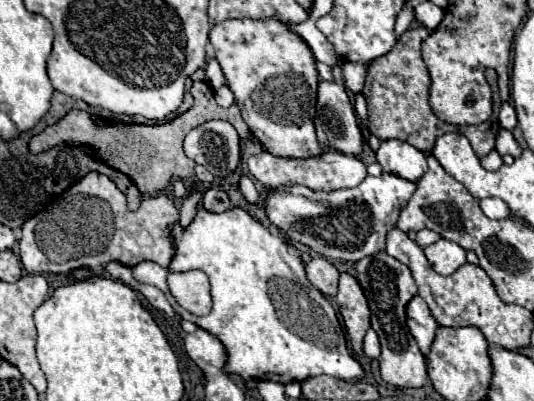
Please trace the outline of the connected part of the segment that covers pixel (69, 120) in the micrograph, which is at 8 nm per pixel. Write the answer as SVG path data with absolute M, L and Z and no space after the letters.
M194 81L190 91L194 97L194 105L186 113L178 115L174 121L162 123L162 125L136 125L136 123L126 125L120 121L92 119L90 111L74 109L60 123L46 127L44 133L32 137L28 143L28 151L38 155L38 153L44 153L44 151L60 145L60 143L88 147L98 161L128 175L142 195L156 195L156 193L164 191L172 179L194 177L194 161L188 159L182 151L182 141L194 127L198 127L210 119L224 119L234 125L234 129L240 133L242 139L250 137L248 125L240 117L240 109L236 105L232 105L228 109L220 107L214 99L214 91L210 89L210 85L206 81Z

